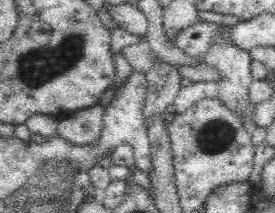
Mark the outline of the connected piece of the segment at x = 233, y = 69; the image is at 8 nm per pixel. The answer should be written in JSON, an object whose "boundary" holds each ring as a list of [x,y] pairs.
{"boundary":[[[218,36],[211,44],[210,51],[206,53],[206,57],[204,57],[203,61],[218,71],[220,79],[206,82],[193,82],[191,88],[188,86],[181,87],[173,101],[175,113],[179,114],[190,109],[201,99],[218,99],[244,124],[244,128],[251,132],[256,128],[254,121],[256,103],[252,103],[249,98],[249,87],[254,81],[250,71],[251,56],[240,47],[235,47],[235,45],[230,42],[230,38],[226,38],[226,36],[223,38]]]}

